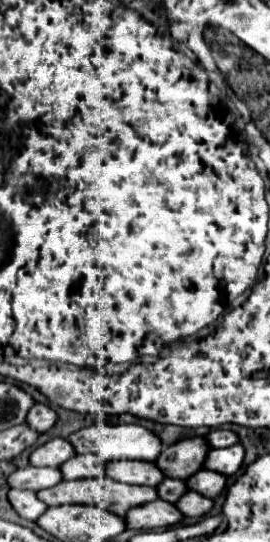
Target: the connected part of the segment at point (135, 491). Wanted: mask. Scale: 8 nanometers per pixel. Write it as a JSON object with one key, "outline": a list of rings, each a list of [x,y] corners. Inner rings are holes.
{"outline":[[[101,477],[101,479],[77,479],[77,481],[61,481],[59,485],[51,487],[51,489],[43,489],[37,493],[37,497],[47,505],[97,505],[101,509],[107,509],[109,513],[115,513],[119,517],[123,517],[131,507],[135,505],[145,505],[155,501],[159,495],[153,487],[139,487],[139,485],[123,485],[119,481]]]}

